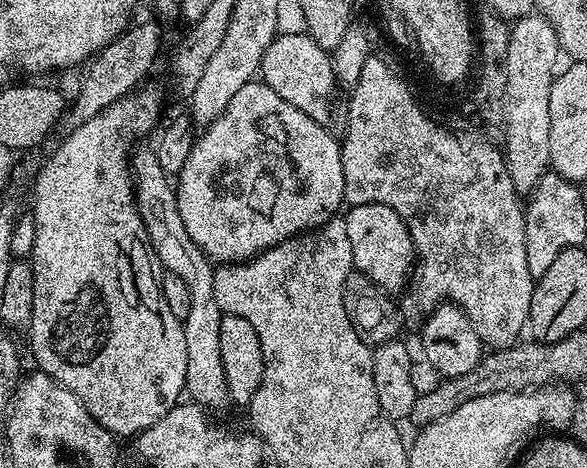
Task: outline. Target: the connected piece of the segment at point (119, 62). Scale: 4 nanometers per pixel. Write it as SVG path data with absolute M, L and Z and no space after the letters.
M151 21L128 26L121 36L111 41L92 58L88 66L90 69L79 89L77 99L72 105L70 102L64 112L62 124L64 127L66 126L66 130L76 129L81 123L93 119L94 115L125 94L132 92L146 80L144 77L154 65L161 47L160 29L162 30L162 28L158 22Z

